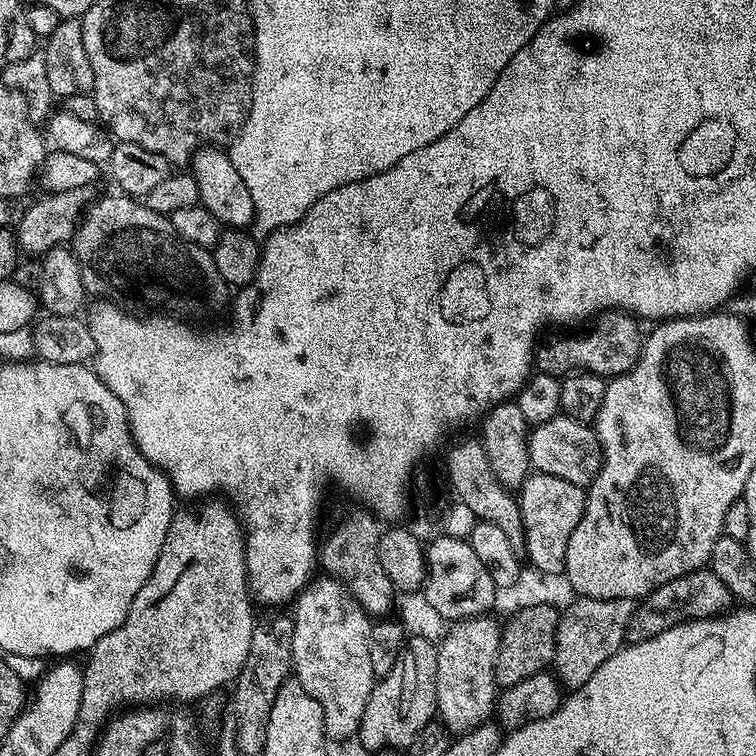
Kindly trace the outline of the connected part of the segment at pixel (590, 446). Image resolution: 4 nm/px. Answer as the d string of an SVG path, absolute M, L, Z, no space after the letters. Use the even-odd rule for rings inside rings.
M557 414L554 418L535 425L528 434L528 462L535 471L554 474L555 477L586 488L603 464L602 449L600 441L596 439L595 427L563 414Z

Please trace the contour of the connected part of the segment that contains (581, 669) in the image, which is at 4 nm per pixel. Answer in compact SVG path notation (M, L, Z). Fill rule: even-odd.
M580 598L561 615L560 635L556 641L554 675L565 689L575 690L590 682L590 674L602 666L611 656L623 648L628 635L628 623L632 620L633 601L590 600Z

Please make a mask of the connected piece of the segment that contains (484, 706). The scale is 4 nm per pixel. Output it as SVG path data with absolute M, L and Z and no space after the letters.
M485 614L482 616L471 616L468 620L458 620L447 625L448 633L441 640L438 640L436 653L438 654L438 670L436 671L436 712L438 713L439 723L443 724L452 734L463 734L472 732L480 724L489 723L493 719L496 711L496 701L498 699L498 657L502 652L502 628L498 623L492 621L491 615Z

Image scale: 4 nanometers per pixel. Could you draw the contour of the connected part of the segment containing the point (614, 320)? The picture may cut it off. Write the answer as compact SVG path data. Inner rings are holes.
M605 310L587 325L585 332L577 336L560 336L548 345L537 347L534 368L537 373L563 378L579 371L592 372L595 376L611 378L629 372L638 362L642 347L642 332L637 317L623 310Z

